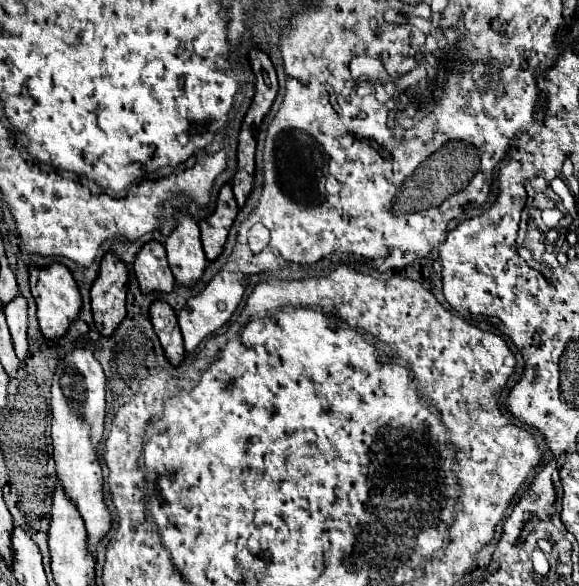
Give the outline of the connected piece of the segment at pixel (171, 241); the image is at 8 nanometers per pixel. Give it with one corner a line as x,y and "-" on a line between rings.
177,215
177,227
167,237
165,251
177,285
193,287
203,277
207,259
199,239
199,227
189,215

